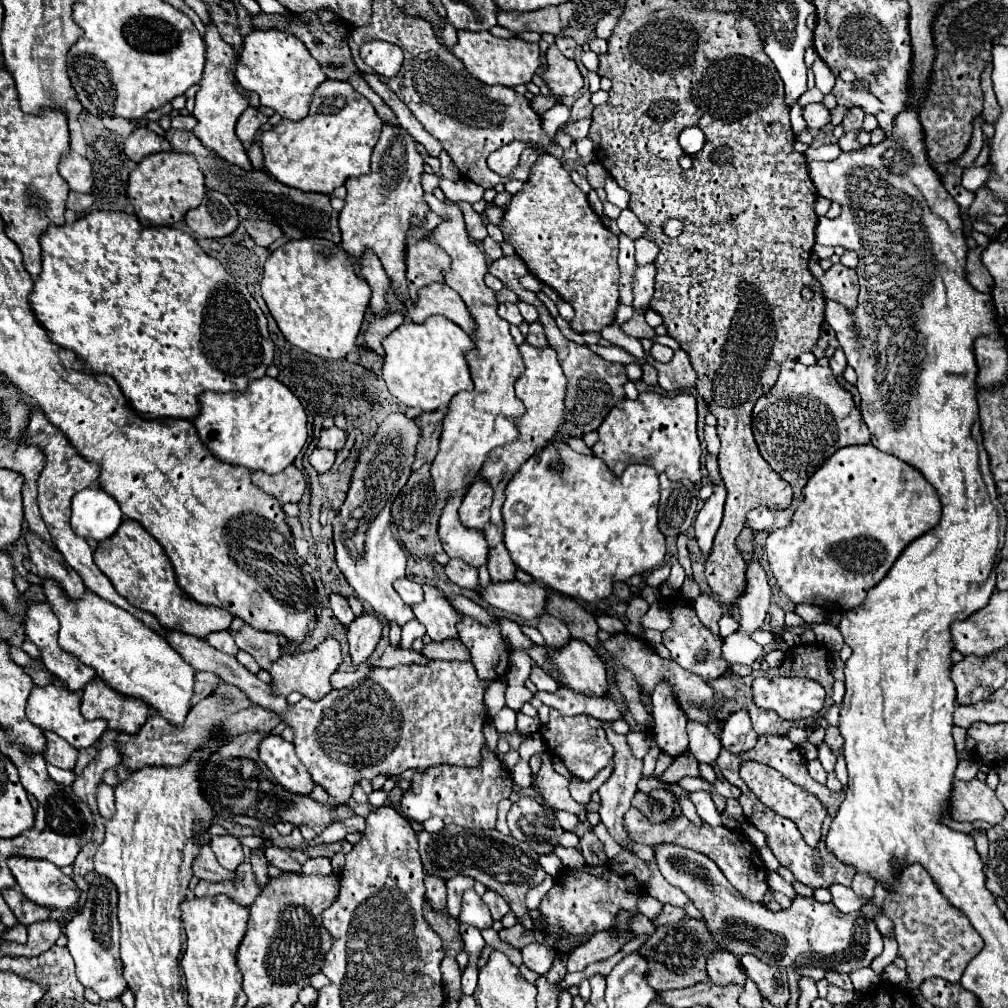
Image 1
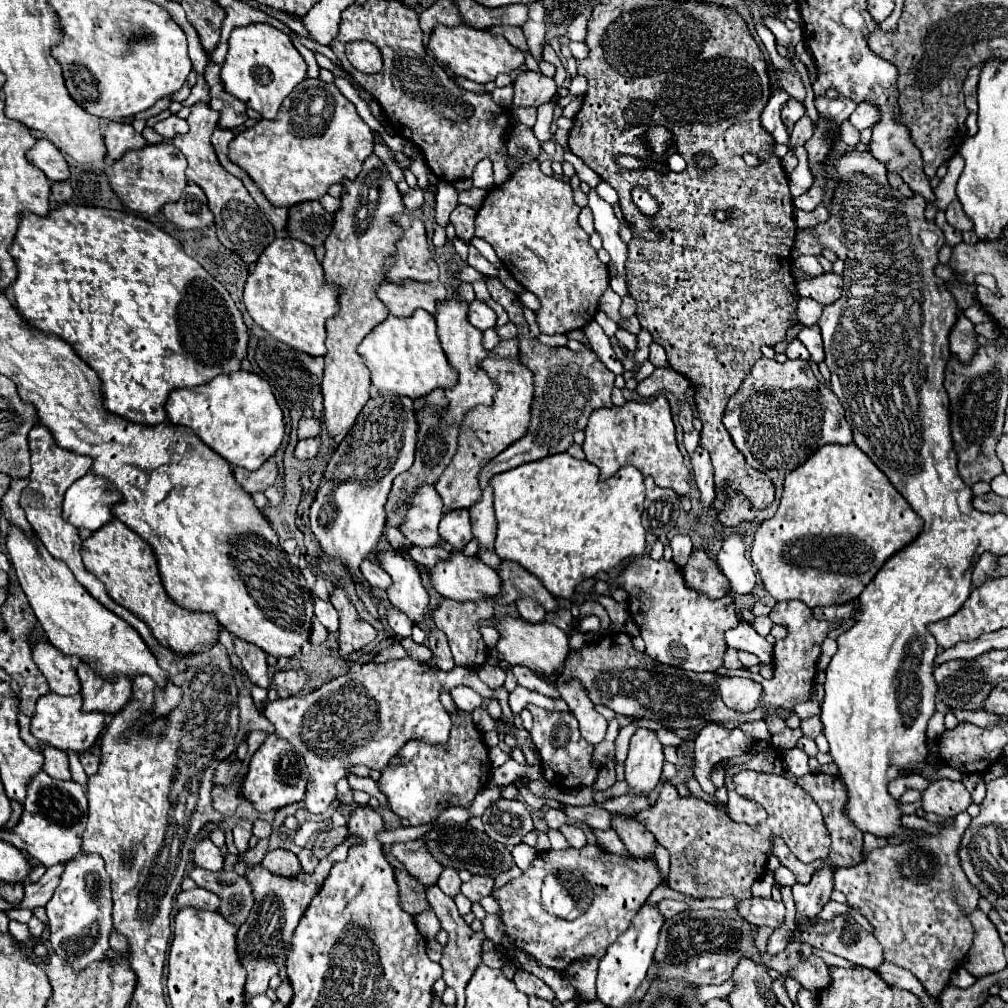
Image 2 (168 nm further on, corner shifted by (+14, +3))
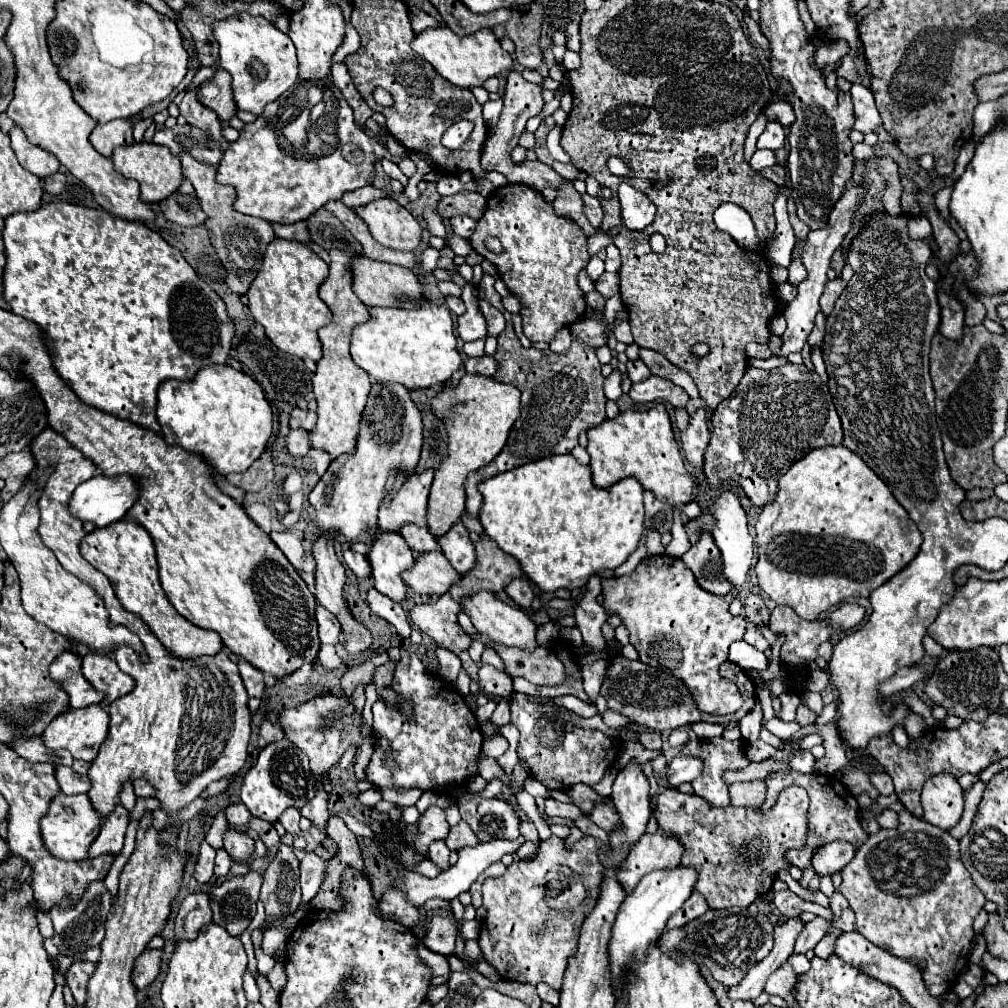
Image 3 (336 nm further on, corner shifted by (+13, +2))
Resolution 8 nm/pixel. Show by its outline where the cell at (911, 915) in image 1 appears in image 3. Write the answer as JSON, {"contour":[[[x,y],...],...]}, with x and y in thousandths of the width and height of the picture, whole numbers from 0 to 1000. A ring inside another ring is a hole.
{"contour":[[[894,805],[892,820],[874,822],[870,828],[864,828],[860,836],[850,842],[846,854],[834,864],[834,870],[836,876],[832,884],[848,904],[848,922],[888,949],[904,953],[910,959],[918,955],[916,973],[922,985],[928,989],[938,987],[961,957],[963,934],[967,930],[965,910],[979,894],[951,852],[951,834],[939,824],[906,811],[902,805]]]}

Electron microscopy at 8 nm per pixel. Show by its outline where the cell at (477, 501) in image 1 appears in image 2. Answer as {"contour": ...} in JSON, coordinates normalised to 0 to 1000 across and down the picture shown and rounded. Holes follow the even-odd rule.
{"contour":[[[448,506],[438,512],[435,530],[438,532],[440,538],[444,538],[450,546],[458,548],[462,540],[468,536],[468,526],[466,526],[466,514],[464,506]]]}

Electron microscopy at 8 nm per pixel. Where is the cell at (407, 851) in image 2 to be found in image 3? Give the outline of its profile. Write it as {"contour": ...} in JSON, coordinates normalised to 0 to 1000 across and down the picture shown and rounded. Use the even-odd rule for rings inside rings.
{"contour":[[[426,801],[422,809],[418,809],[414,816],[414,830],[410,834],[410,840],[414,846],[420,846],[424,850],[426,838],[436,832],[443,832],[445,818],[441,814],[441,805],[436,801]]]}

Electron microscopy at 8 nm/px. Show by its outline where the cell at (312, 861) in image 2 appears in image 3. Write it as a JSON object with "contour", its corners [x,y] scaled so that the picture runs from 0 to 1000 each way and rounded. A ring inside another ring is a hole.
{"contour":[[[303,846],[299,852],[299,882],[301,882],[301,894],[309,894],[313,886],[318,880],[322,866],[322,856],[313,846]]]}

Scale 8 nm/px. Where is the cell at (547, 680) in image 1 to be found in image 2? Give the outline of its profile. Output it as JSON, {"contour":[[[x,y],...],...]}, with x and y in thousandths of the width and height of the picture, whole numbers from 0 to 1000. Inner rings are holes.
{"contour":[[[510,661],[508,667],[510,667],[510,671],[512,671],[512,675],[514,675],[516,681],[520,681],[520,683],[524,683],[524,685],[528,685],[528,687],[540,688],[540,690],[544,690],[544,692],[556,692],[556,690],[554,690],[554,685],[552,685],[546,677],[542,677],[540,673],[536,673],[536,671],[530,669],[528,665],[524,665],[522,661]]]}

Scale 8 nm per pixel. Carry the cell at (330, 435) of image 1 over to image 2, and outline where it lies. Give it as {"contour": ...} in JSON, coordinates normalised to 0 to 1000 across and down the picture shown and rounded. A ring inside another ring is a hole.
{"contour":[[[298,415],[296,421],[296,435],[310,435],[317,431],[319,419],[315,415]]]}

